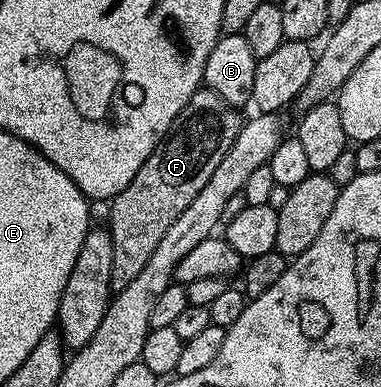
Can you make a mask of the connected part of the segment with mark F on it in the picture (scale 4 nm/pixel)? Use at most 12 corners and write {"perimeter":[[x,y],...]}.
{"perimeter":[[194,91],[112,198],[111,283],[143,272],[243,124]]}

